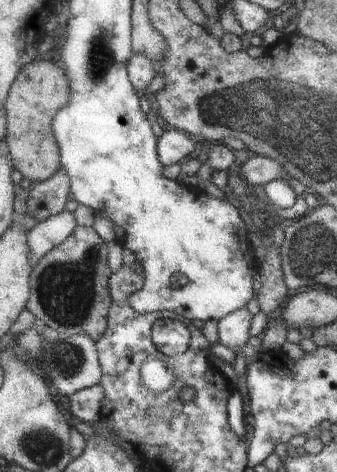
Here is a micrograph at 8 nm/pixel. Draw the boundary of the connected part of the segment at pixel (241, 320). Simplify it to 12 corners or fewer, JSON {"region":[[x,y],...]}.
{"region":[[247,308],[218,321],[219,341],[236,352],[233,367],[246,376],[242,347],[251,338]]}

